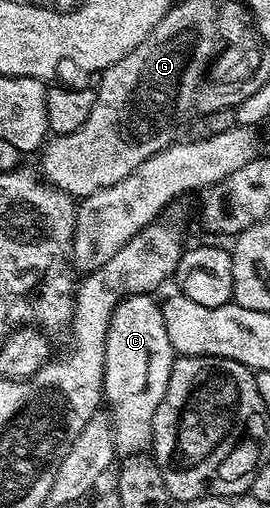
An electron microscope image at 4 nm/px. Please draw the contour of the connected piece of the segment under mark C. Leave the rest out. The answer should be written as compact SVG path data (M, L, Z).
M148 293L127 295L118 303L108 325L102 390L105 406L114 421L114 449L122 457L134 457L151 450L152 417L156 417L156 408L164 401L164 389L168 389L168 377L176 358L165 329L161 304L153 299Z

